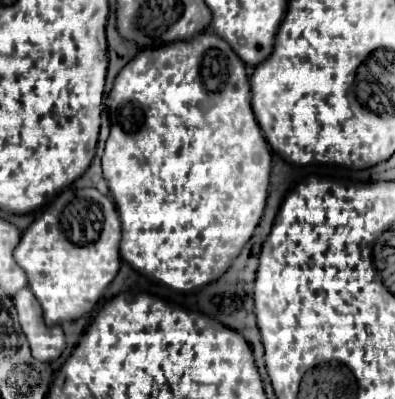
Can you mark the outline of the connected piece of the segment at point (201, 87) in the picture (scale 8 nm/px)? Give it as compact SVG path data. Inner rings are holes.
M207 32L191 40L179 40L161 48L149 48L149 50L139 52L119 72L119 76L115 78L113 90L107 98L107 110L109 110L109 120L111 120L111 134L107 138L105 152L103 152L103 176L109 184L111 196L119 212L121 228L123 228L123 238L120 242L121 258L127 264L131 264L137 272L151 276L167 284L173 290L187 292L187 290L205 286L209 282L215 282L227 272L227 268L239 256L245 242L253 236L253 230L259 224L259 218L263 216L263 208L266 206L268 197L271 150L251 110L251 88L249 88L245 64L229 48L225 40L221 40L217 34L207 34Z

